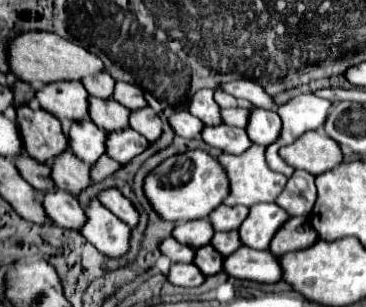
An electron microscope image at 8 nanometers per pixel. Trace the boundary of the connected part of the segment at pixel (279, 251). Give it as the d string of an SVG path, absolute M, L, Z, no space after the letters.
M291 217L273 237L271 241L271 253L275 257L281 257L283 253L299 251L311 247L319 239L317 231L311 227L311 221L307 217Z

